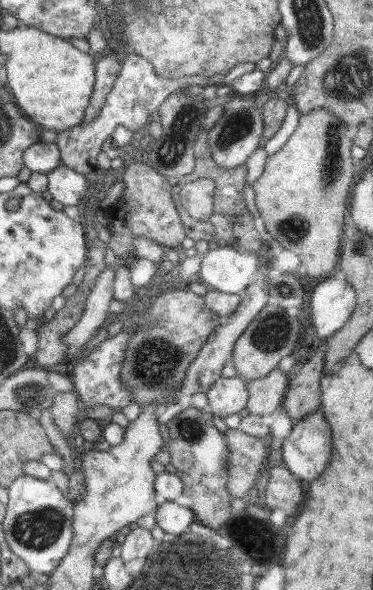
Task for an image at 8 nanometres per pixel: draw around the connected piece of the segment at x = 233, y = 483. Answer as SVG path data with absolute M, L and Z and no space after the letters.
M240 428L226 430L225 438L228 448L227 472L229 475L226 487L232 498L248 498L248 491L256 485L260 470L267 464L267 440L244 433Z

